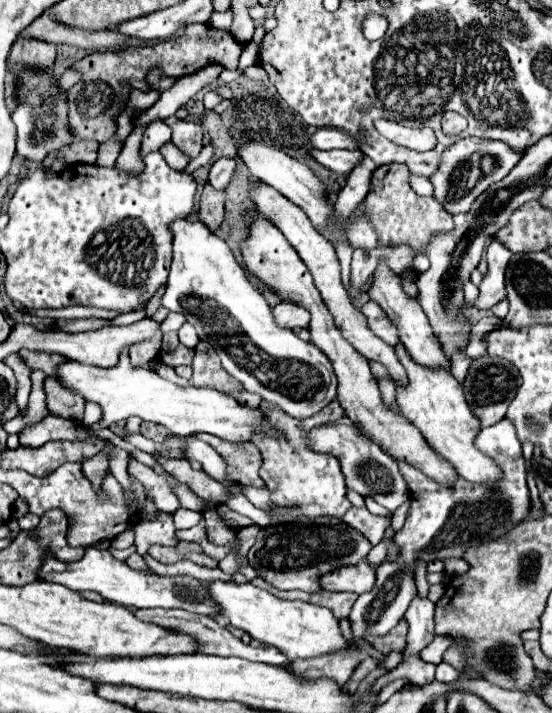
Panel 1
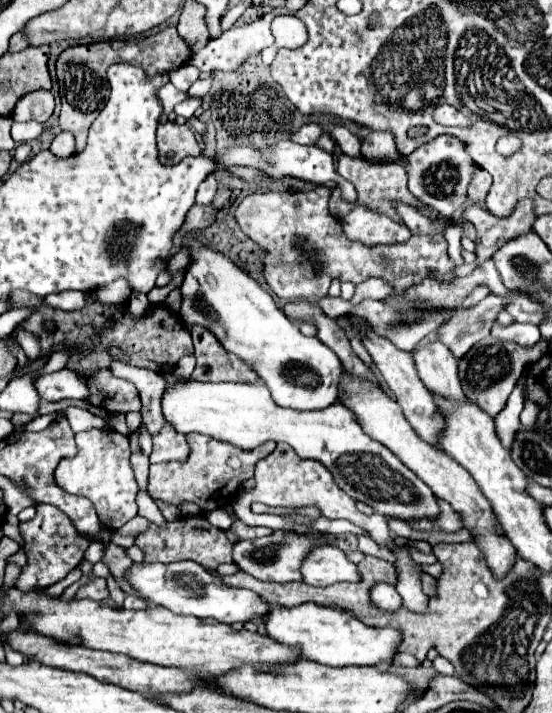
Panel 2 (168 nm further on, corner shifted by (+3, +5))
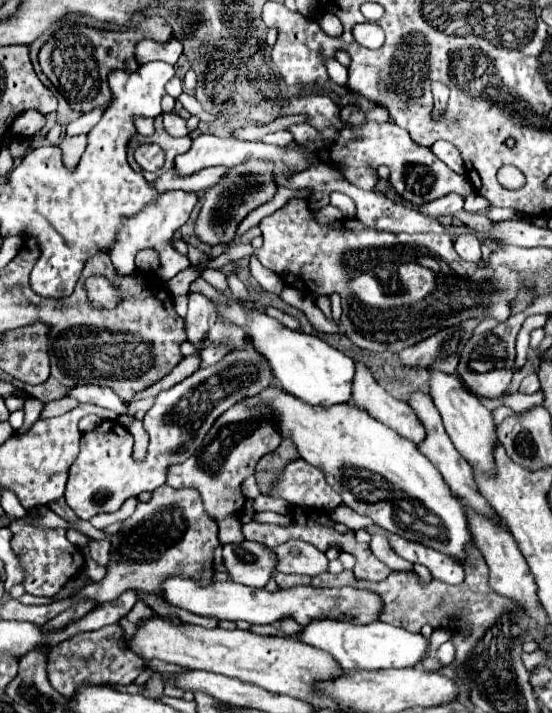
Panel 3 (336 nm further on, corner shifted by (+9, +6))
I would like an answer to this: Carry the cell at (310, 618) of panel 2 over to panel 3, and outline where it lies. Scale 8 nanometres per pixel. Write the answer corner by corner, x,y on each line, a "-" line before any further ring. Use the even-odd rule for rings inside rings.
314,620
308,626
304,626
302,634
298,634
296,640
316,646
320,650
326,650
328,654
334,656
334,660
346,672
412,668
424,660
428,646
430,646
428,638
424,638
422,634
412,634
408,630
402,630
402,628
384,624
384,622
372,622
366,626
358,626
352,622
342,622
342,620

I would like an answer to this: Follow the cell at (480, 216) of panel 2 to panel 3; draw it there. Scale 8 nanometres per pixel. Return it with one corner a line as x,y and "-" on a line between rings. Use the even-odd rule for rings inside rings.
466,234
466,236
458,236
456,242
454,242
454,250
458,252
458,256
462,260
468,260
468,262
478,262
482,258
482,252
480,252
480,240
472,234

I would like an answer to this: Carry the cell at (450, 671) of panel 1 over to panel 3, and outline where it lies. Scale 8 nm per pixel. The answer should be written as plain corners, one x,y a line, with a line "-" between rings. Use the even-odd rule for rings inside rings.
444,642
444,644
438,648
438,652
436,652
438,660
440,660
442,664
446,664
446,666
454,662
454,654
456,654
456,650
454,650
454,644
452,644
452,642

